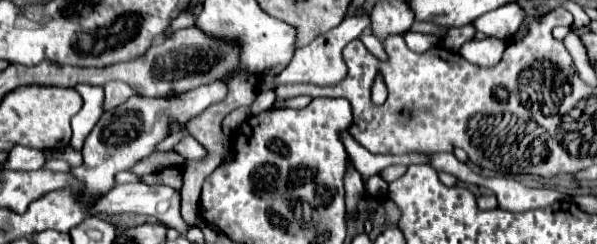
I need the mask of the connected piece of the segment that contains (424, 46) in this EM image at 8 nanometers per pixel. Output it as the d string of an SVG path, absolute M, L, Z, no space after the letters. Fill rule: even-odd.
M409 31L403 39L405 39L407 47L411 47L415 53L423 53L423 51L427 51L429 47L439 45L439 37L427 35L427 33L413 33L413 31Z

